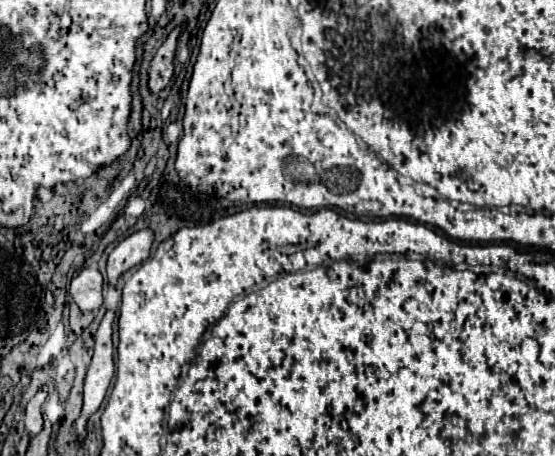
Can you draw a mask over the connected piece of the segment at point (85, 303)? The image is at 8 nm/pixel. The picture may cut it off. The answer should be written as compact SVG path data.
M87 265L71 279L69 295L73 297L73 301L77 303L79 309L97 313L103 303L101 287L103 287L103 277L101 277L99 269L95 265Z

